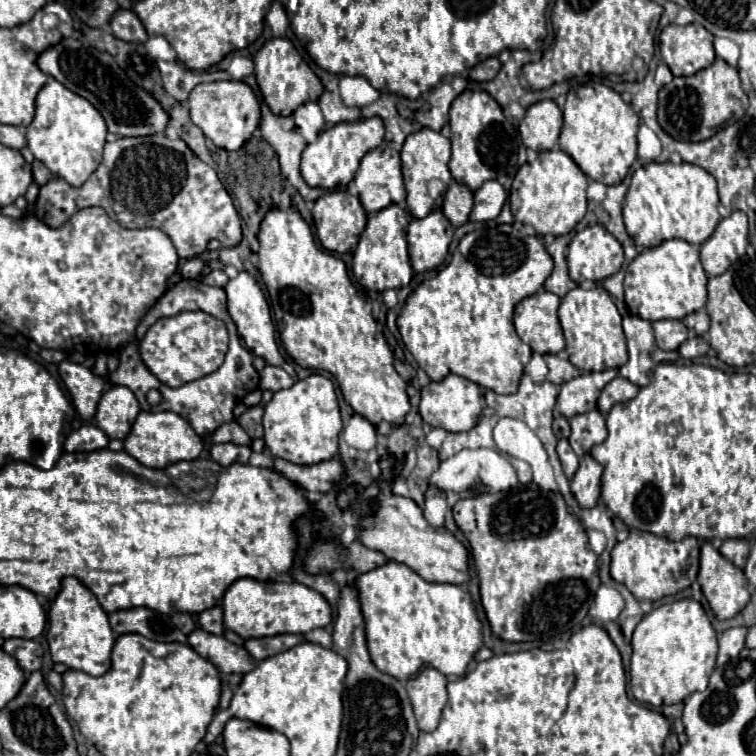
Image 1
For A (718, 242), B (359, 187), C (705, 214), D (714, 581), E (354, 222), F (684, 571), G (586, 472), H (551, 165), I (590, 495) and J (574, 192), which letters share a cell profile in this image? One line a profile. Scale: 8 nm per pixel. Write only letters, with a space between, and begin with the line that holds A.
A
B
C
D
E
F
G I
H J

